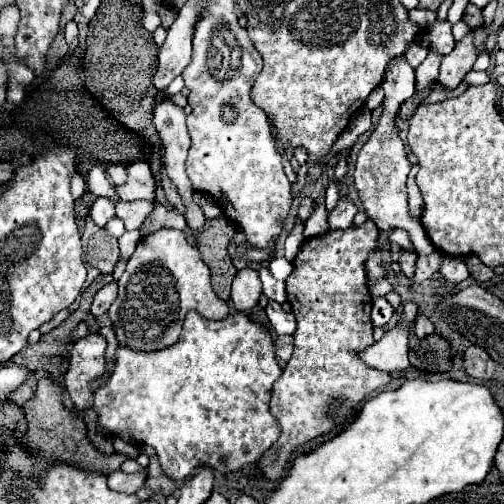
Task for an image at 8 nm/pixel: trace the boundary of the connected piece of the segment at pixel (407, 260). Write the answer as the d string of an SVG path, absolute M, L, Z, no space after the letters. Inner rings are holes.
M403 252L401 258L399 258L401 270L403 270L403 274L405 274L409 280L413 280L413 276L415 276L415 262L417 262L417 256L415 256L415 254Z

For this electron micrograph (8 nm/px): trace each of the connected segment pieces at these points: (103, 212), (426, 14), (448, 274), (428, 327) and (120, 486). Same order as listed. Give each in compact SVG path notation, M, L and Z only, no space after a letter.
M97 198L97 202L91 206L91 218L97 226L105 226L109 218L115 216L115 204L111 198Z
M409 10L409 20L411 20L411 24L417 24L419 28L423 28L423 30L427 30L433 22L435 22L435 12L431 12L431 10Z
M447 256L445 262L441 264L439 272L441 272L443 279L450 283L450 286L458 285L461 280L465 280L469 276L467 264L463 260L459 260L457 256Z
M419 316L419 318L415 320L415 334L417 334L419 338L427 338L427 336L435 334L433 322L431 322L427 316Z
M121 470L113 472L107 476L107 482L109 482L109 488L115 490L115 492L123 492L123 494L135 494L143 484L145 484L145 474L141 472L135 472L135 474L125 474Z

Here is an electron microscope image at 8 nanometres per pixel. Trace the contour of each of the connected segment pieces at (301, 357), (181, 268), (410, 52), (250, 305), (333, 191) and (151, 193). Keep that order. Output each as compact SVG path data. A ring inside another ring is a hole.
M373 220L349 230L327 230L321 236L307 238L291 262L293 272L285 284L287 300L297 320L297 330L293 332L295 350L275 382L269 402L281 436L257 462L259 470L273 482L283 480L299 446L331 432L343 432L353 424L363 402L391 380L387 372L373 370L353 356L353 352L361 352L373 344L365 260L375 248L375 240L377 226Z
M161 228L153 234L143 236L139 240L133 256L129 258L123 276L119 278L119 296L109 308L109 318L113 322L119 344L135 348L135 350L159 350L159 348L171 346L179 340L181 326L183 326L185 314L189 310L197 310L201 316L205 316L209 320L225 320L229 316L227 302L221 300L213 292L209 268L203 264L197 248L187 242L187 236L183 230Z
M414 42L411 44L407 44L407 50L404 56L409 64L413 68L416 68L427 57L428 52L429 50L427 48L421 48Z
M243 268L237 272L231 286L231 302L237 312L251 312L261 296L261 280L257 270Z
M333 178L331 182L329 182L329 186L327 186L327 202L325 202L325 208L327 210L333 210L335 208L335 204L337 204L337 200L339 200L339 182L337 182L337 178Z
M135 162L127 168L129 180L123 186L117 186L121 200L147 200L155 202L155 180L147 162Z

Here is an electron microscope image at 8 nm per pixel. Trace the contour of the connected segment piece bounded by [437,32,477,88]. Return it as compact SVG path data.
M469 32L463 40L457 42L457 46L447 56L443 56L437 80L447 88L457 88L465 74L473 68L475 60L477 50L473 46L473 32Z

